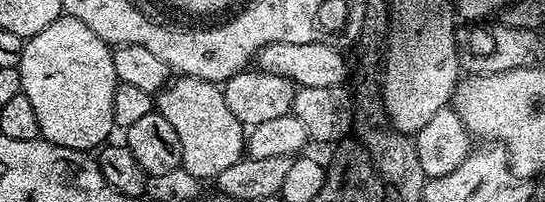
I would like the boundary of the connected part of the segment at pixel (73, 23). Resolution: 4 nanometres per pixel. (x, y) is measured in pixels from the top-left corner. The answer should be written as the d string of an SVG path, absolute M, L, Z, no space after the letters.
M62 16L47 24L43 32L26 41L19 69L21 93L25 94L35 107L35 116L39 120L41 138L44 141L86 152L96 151L102 144L110 141L109 133L115 130L112 101L118 86L113 52L103 40L99 40L99 36L95 36L95 32L91 32L91 28L87 28L87 24L83 24L83 20Z

